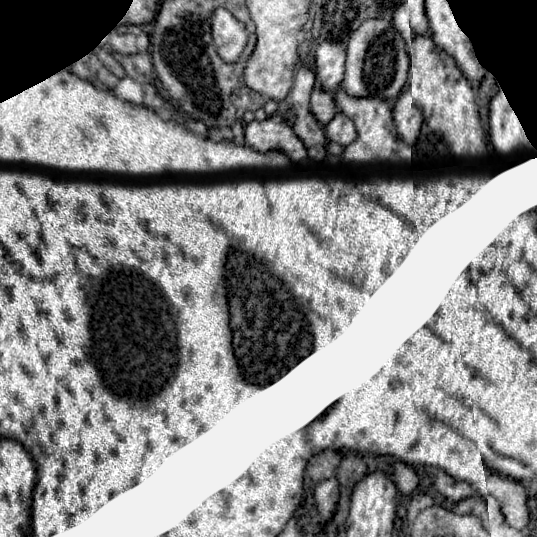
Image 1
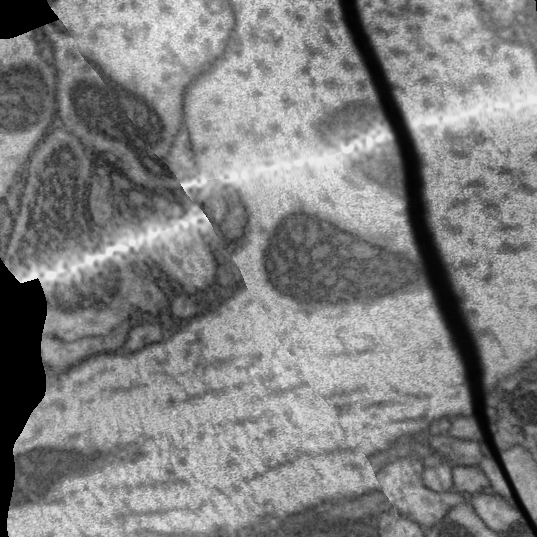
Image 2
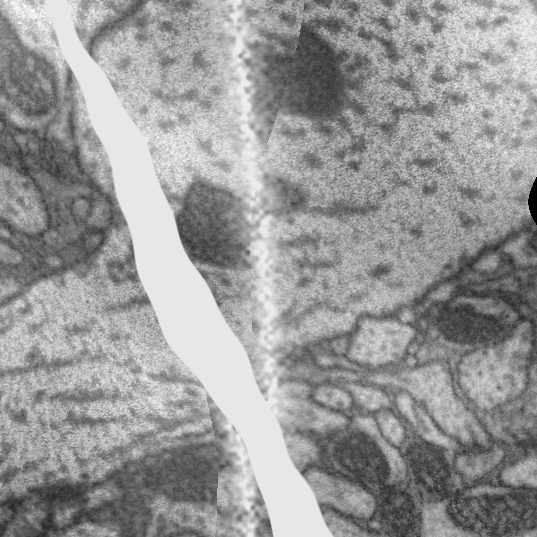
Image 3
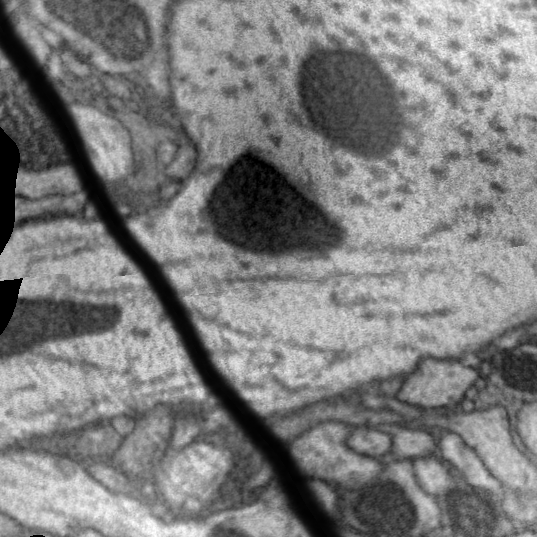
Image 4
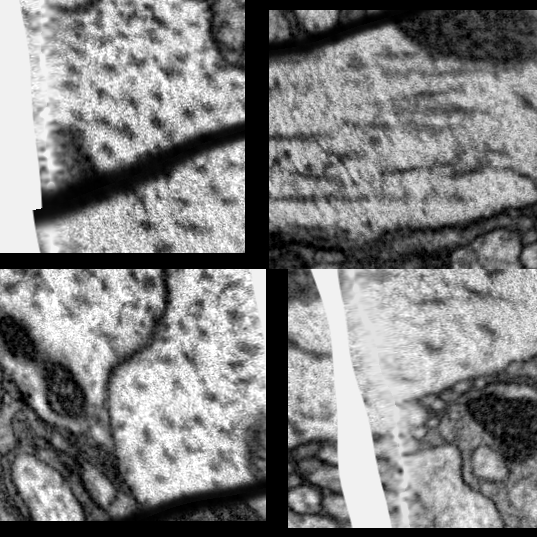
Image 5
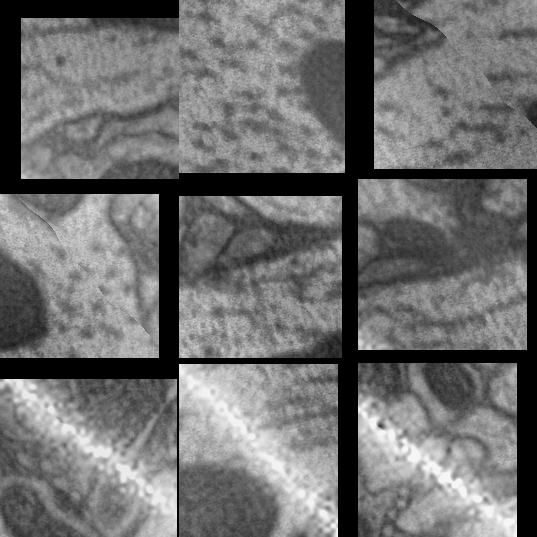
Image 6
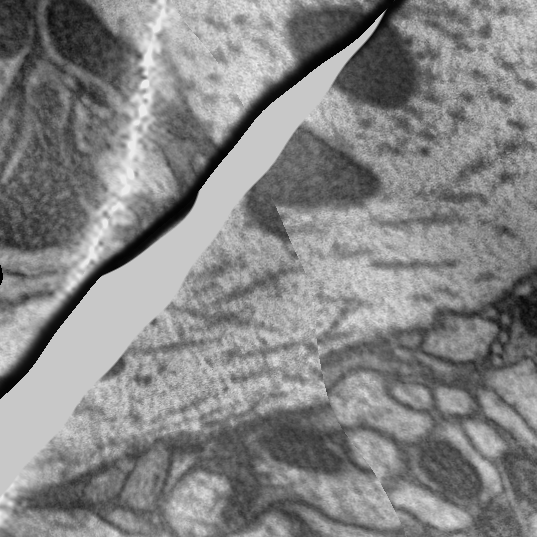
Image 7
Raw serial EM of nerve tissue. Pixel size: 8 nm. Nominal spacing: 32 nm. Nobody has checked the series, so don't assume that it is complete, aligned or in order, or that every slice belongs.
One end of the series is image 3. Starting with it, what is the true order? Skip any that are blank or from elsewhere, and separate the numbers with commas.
3, 4, 7, 6, 2, 1, 5

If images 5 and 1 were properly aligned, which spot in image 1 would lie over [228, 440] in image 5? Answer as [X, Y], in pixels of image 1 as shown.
[168, 406]

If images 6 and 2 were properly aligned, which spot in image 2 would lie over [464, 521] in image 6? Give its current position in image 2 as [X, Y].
[457, 410]

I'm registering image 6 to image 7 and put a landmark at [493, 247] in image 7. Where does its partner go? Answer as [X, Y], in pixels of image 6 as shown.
[459, 80]

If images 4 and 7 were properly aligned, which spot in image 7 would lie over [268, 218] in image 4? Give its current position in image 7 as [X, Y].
[300, 171]

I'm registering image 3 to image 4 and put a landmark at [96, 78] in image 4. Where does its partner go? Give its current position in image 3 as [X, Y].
[10, 136]

